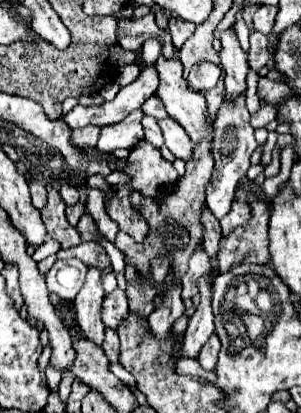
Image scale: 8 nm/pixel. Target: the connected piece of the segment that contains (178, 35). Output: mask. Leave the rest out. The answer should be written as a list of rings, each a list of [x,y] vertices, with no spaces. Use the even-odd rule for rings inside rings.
[[[170,16],[170,34],[172,34],[172,44],[176,48],[180,48],[192,34],[194,34],[196,26],[186,22],[186,20],[176,20]]]

